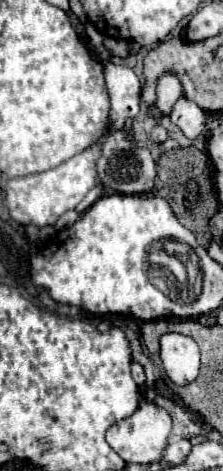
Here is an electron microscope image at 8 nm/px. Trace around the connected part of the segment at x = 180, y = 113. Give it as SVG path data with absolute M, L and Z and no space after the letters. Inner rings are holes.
M180 97L170 111L170 119L174 125L178 125L182 129L182 133L188 139L196 139L204 131L206 115L194 101Z

